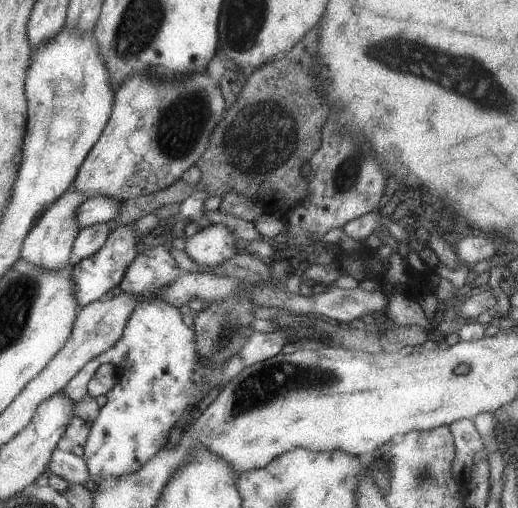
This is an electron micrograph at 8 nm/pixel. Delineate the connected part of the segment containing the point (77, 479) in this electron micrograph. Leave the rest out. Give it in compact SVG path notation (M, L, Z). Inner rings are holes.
M56 448L51 454L47 466L52 474L69 483L78 483L83 486L89 478L85 460L82 456L76 456L73 452L65 453Z

